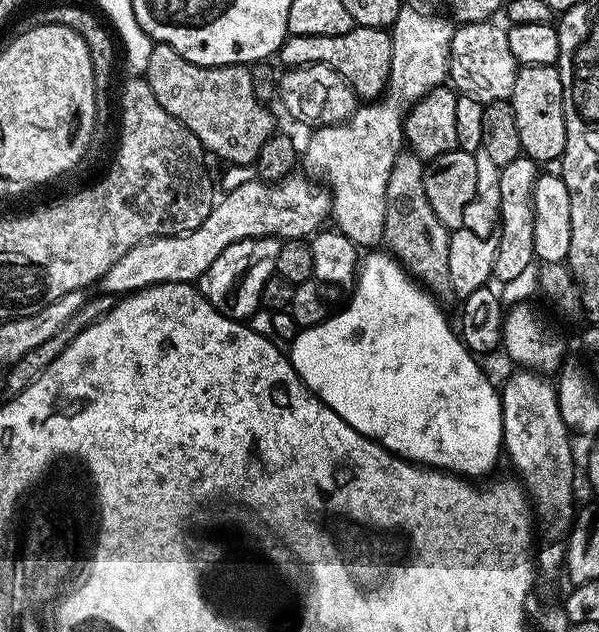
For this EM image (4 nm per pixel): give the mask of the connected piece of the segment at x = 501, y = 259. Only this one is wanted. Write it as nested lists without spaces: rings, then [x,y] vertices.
[[[524,156],[511,160],[511,164],[501,167],[500,199],[501,221],[496,235],[497,251],[493,261],[493,278],[498,283],[513,280],[522,274],[527,265],[535,262],[535,180],[539,173],[538,163]]]

